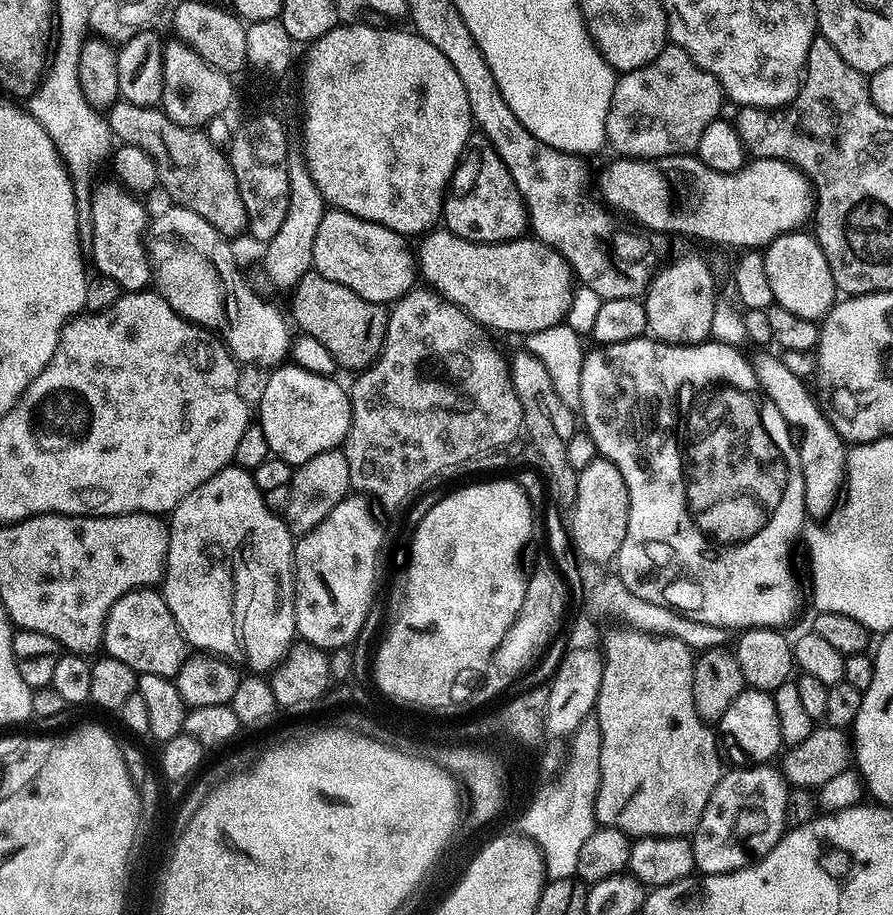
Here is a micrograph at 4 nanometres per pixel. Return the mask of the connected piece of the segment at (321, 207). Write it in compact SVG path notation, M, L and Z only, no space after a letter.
M300 146L289 147L288 157L286 158L286 170L288 171L288 181L290 182L290 206L286 210L286 222L282 222L282 226L278 229L278 234L274 234L274 238L266 241L268 248L264 252L264 260L262 266L272 281L276 283L277 289L291 290L296 287L296 283L303 278L308 272L313 271L312 255L314 254L314 234L318 234L318 226L322 223L326 211L326 205L322 194L318 190L318 186L314 182L314 178L310 174L310 166L304 157L304 149Z

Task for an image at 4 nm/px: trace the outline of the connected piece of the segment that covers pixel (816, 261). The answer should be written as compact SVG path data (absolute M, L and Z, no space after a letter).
M804 230L787 232L767 245L763 253L766 279L770 282L770 290L774 290L775 303L798 314L798 318L823 321L838 299L838 289L815 235L808 233L807 236Z

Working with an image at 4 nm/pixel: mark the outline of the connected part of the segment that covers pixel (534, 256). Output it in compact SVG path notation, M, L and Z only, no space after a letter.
M447 230L436 231L429 231L419 241L420 249L415 249L414 261L419 279L425 280L428 283L425 285L441 299L458 306L471 320L485 329L493 328L496 332L527 334L565 323L568 304L574 295L574 273L562 254L555 252L549 244L543 244L535 238L505 240L503 244L475 244L466 238L458 238Z

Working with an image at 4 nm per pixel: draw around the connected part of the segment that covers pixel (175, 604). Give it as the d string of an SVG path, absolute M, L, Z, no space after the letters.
M237 466L223 468L214 478L202 482L198 490L190 490L182 502L170 514L170 529L168 534L168 567L165 569L162 581L162 595L166 606L170 606L170 614L174 614L174 622L182 630L185 641L193 649L204 654L221 657L229 662L245 660L251 671L256 674L268 674L277 664L283 662L288 651L297 639L296 630L296 540L291 528L288 527L283 515L271 512L264 501L264 493L258 490L251 471Z

